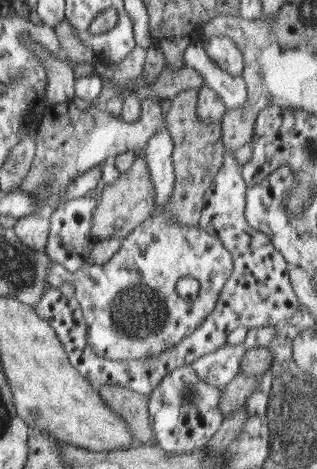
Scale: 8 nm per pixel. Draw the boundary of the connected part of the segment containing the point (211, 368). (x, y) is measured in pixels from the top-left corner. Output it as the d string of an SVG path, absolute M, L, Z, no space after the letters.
M250 328L244 341L236 346L224 344L191 363L195 374L212 387L224 387L239 373L241 359L249 349L256 348L258 329Z

